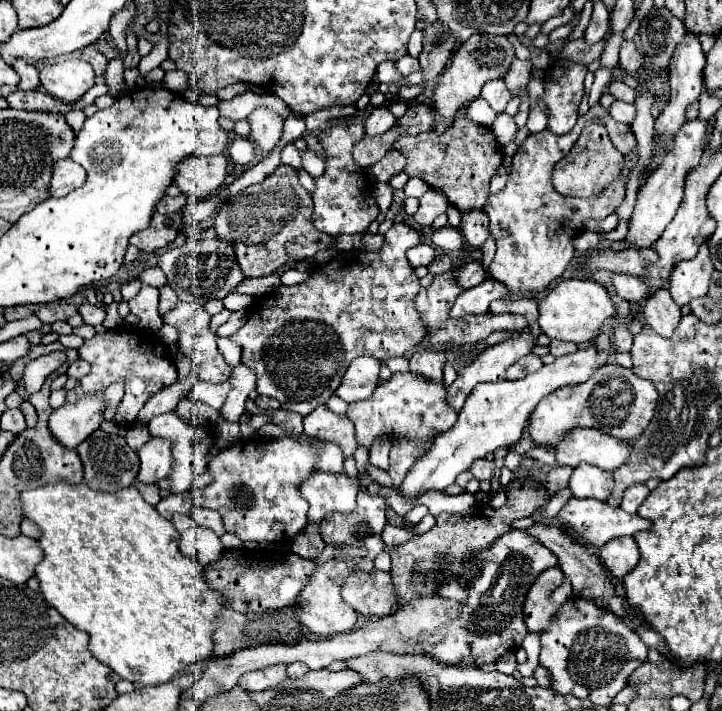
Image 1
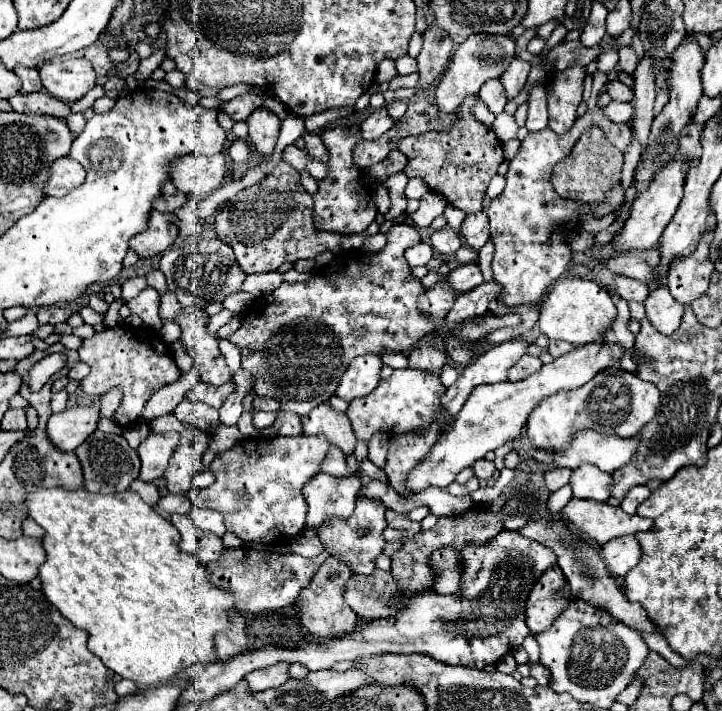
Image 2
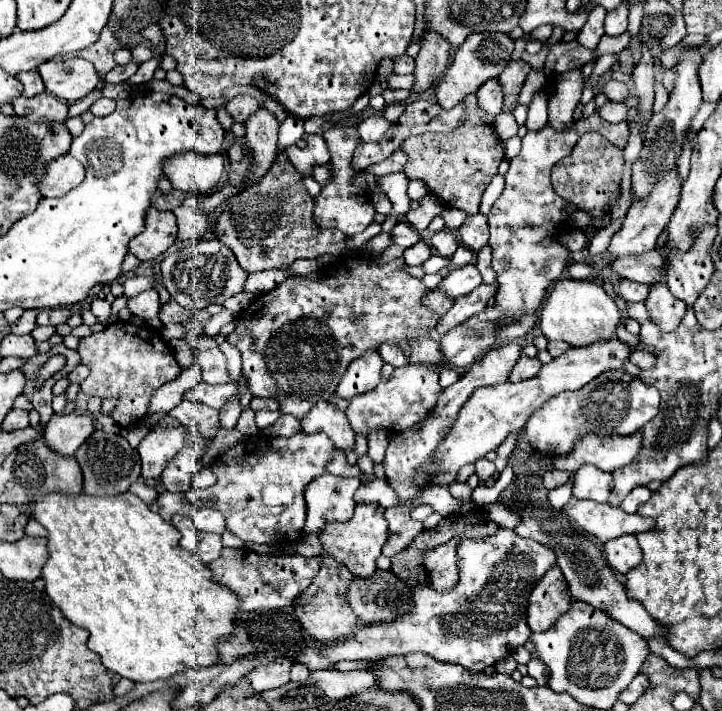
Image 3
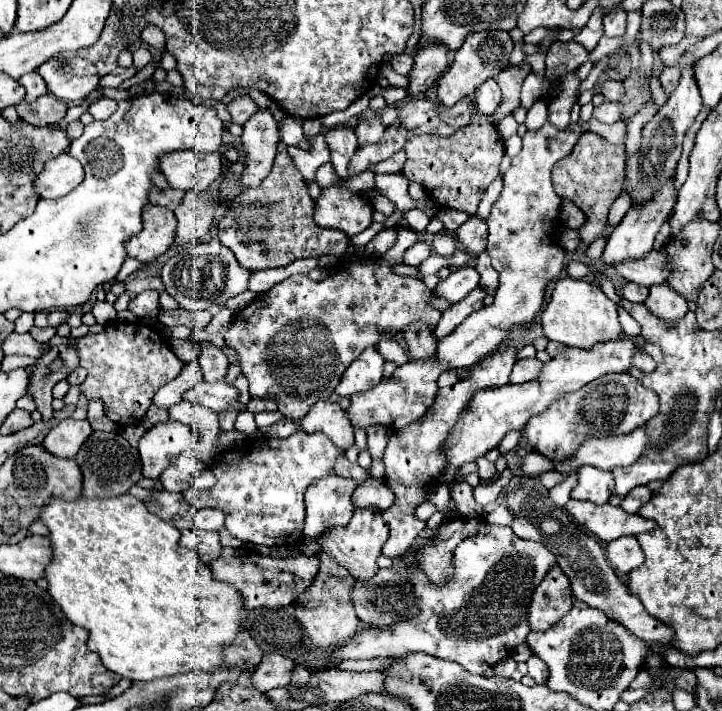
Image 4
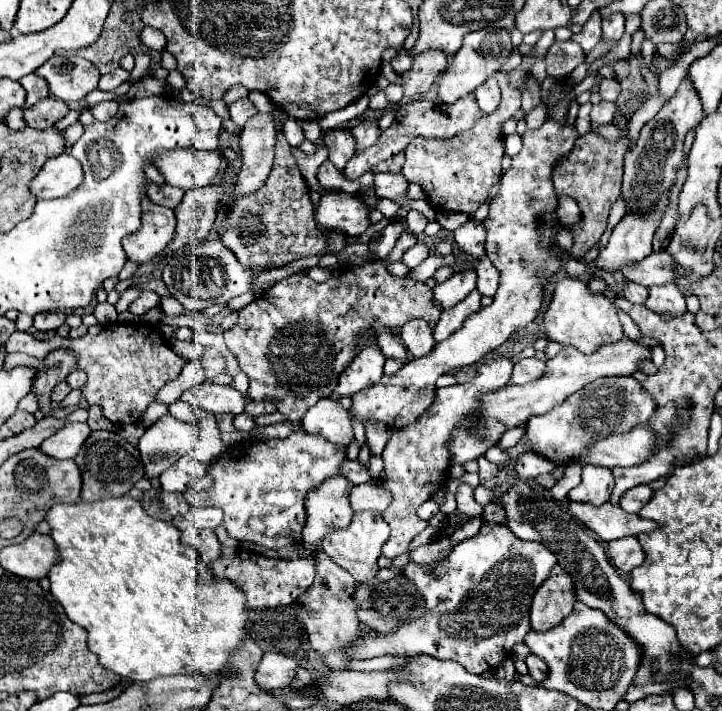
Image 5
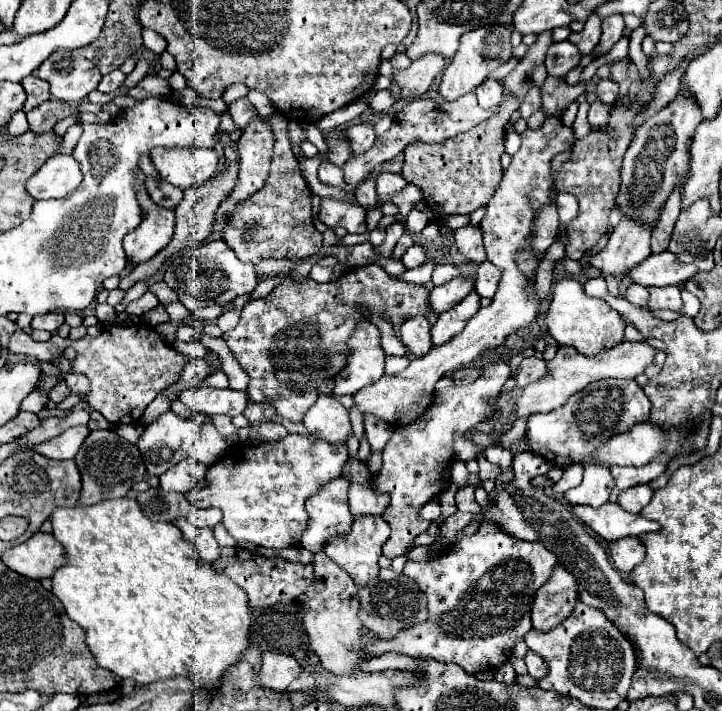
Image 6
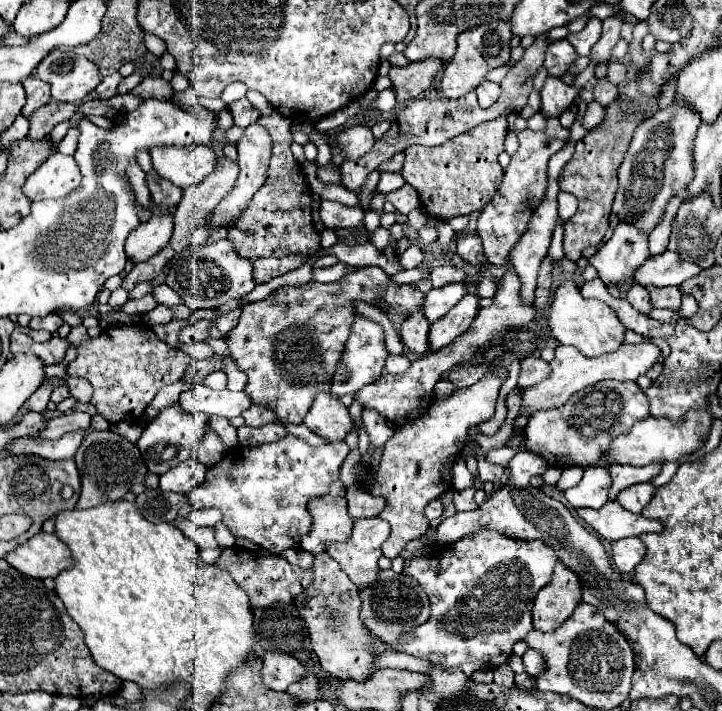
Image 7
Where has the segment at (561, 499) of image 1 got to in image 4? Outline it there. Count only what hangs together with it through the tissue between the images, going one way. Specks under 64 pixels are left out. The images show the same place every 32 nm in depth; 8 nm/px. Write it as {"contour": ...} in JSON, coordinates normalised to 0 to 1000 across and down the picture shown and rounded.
{"contour":[[[798,661],[795,664],[787,664],[784,675],[762,689],[765,709],[770,709],[773,714],[781,714],[781,709],[789,703],[789,692],[792,692],[795,684],[798,684]]]}

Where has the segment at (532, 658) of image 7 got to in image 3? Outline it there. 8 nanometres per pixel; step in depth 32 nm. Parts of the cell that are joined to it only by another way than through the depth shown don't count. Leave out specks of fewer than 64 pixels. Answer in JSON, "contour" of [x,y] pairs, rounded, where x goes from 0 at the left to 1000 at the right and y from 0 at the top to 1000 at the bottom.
{"contour":[[[734,928],[731,931],[731,951],[737,951],[748,965],[756,965],[759,954],[762,954],[762,945],[748,928]]]}

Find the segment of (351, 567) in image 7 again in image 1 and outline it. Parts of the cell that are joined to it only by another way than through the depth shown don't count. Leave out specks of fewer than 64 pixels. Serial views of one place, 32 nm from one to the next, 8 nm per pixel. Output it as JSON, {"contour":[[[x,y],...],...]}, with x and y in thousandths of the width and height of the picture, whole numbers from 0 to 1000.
{"contour":[[[507,686],[496,689],[496,712],[485,720],[485,723],[474,723],[474,720],[457,720],[446,734],[443,734],[443,751],[449,762],[463,762],[463,765],[482,765],[482,768],[496,768],[496,771],[507,771],[510,782],[496,788],[493,799],[501,802],[515,802],[518,799],[518,785],[532,774],[532,762],[529,759],[529,745],[535,740],[535,706],[529,698],[524,695],[512,695],[507,692]]]}

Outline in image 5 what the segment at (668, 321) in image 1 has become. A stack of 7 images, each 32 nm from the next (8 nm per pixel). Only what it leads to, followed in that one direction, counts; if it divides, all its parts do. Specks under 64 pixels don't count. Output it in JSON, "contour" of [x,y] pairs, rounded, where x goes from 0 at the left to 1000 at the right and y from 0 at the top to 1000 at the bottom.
{"contour":[[[931,399],[903,402],[900,416],[895,422],[895,433],[917,444],[936,447],[950,442],[950,422],[945,411],[936,411],[936,405],[931,405]]]}

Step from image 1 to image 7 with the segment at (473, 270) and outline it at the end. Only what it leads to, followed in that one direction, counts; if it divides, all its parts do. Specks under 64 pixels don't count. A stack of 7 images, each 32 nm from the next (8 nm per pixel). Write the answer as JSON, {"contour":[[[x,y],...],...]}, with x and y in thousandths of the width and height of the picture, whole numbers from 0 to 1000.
{"contour":[[[626,397],[618,399],[612,405],[601,405],[593,411],[590,416],[590,428],[587,428],[587,442],[596,450],[596,456],[601,456],[607,447],[612,447],[632,425],[640,422],[640,416],[648,411],[645,397]]]}

